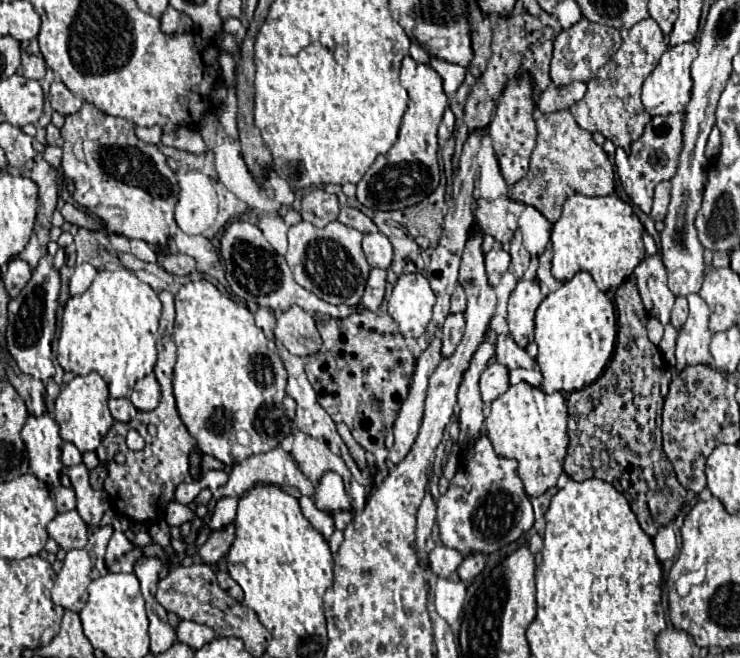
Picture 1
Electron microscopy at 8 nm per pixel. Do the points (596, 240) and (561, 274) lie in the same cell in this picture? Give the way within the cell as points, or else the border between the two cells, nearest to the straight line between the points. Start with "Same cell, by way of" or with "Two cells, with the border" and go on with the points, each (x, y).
Same cell, by way of (588, 247), (571, 254)

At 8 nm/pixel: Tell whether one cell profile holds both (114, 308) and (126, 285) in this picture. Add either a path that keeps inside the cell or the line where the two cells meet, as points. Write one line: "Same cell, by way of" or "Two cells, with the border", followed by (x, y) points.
Same cell, by way of (120, 298)

